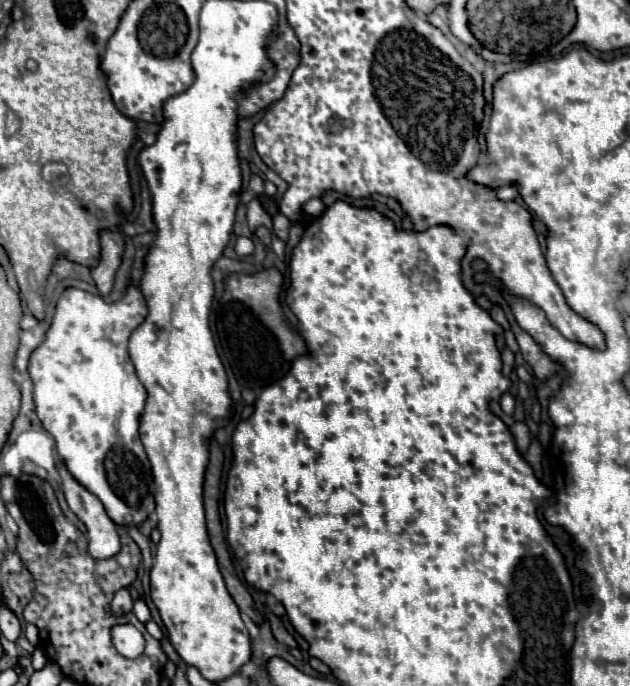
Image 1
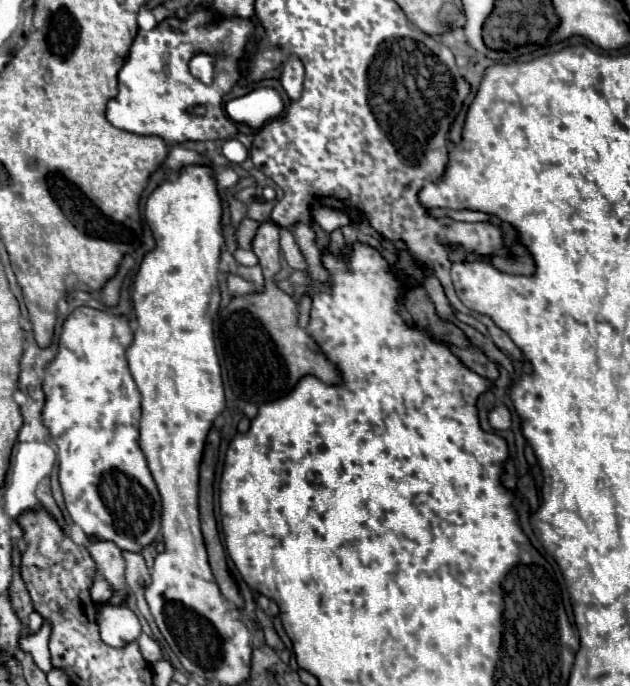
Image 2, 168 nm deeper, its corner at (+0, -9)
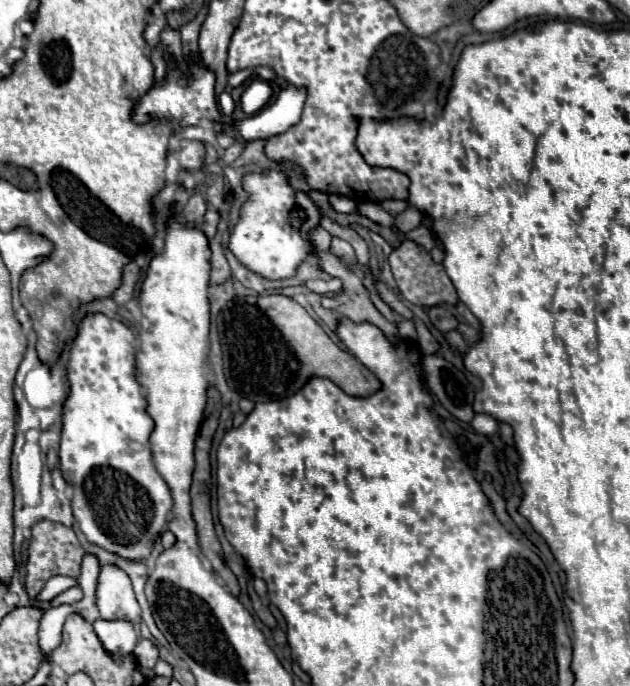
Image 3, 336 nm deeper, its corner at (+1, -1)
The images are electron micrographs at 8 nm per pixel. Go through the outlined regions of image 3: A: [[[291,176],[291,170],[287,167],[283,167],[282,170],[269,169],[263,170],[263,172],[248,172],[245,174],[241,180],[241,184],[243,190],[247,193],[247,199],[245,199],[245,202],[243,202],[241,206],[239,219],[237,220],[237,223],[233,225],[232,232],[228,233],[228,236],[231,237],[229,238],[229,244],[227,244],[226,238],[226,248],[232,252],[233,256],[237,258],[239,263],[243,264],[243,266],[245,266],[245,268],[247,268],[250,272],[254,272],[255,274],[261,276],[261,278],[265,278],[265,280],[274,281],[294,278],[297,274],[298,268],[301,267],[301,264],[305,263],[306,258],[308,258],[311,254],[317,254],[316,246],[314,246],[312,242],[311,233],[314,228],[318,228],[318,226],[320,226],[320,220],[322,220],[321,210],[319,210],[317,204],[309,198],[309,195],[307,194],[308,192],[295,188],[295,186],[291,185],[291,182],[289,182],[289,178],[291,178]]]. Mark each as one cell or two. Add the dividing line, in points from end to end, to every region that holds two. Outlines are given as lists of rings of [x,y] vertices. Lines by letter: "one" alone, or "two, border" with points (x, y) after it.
A: one

